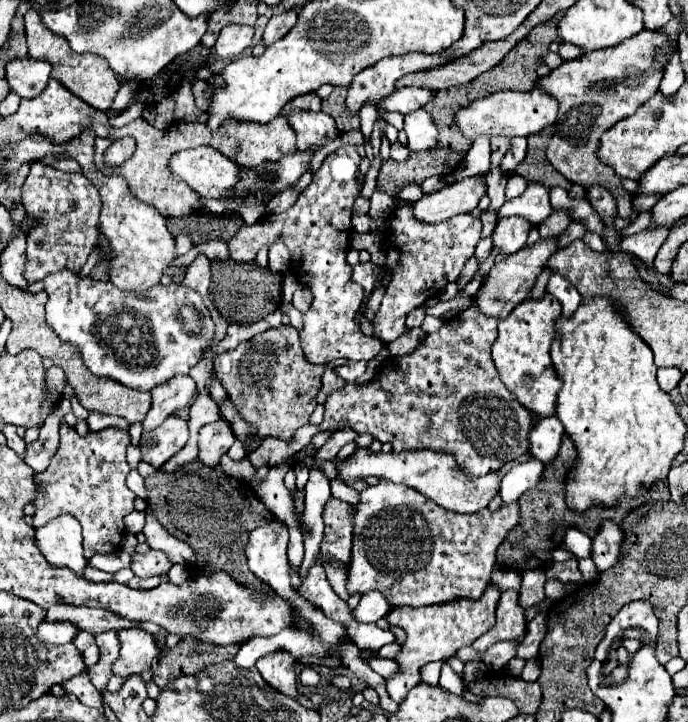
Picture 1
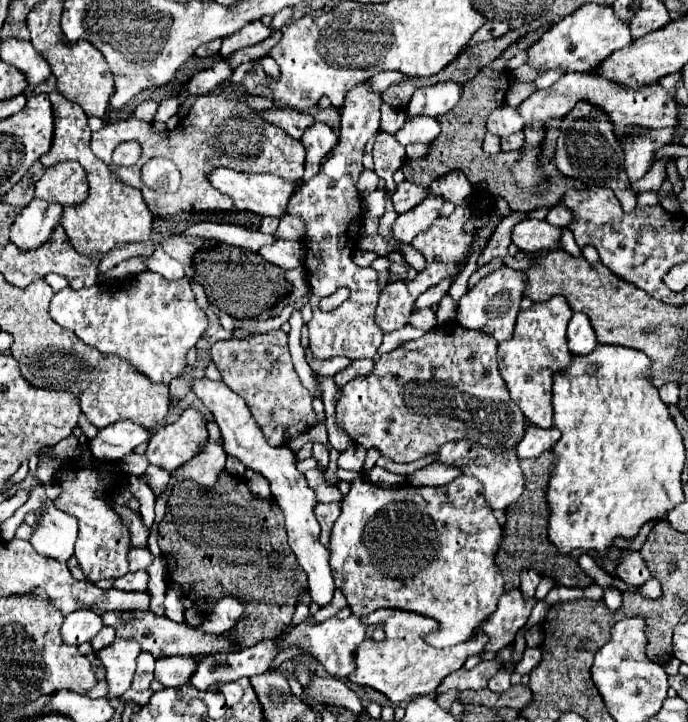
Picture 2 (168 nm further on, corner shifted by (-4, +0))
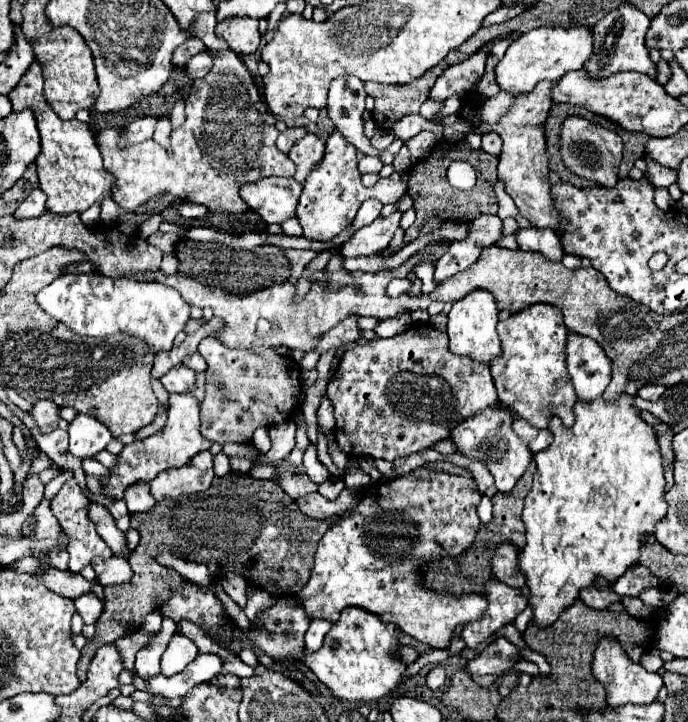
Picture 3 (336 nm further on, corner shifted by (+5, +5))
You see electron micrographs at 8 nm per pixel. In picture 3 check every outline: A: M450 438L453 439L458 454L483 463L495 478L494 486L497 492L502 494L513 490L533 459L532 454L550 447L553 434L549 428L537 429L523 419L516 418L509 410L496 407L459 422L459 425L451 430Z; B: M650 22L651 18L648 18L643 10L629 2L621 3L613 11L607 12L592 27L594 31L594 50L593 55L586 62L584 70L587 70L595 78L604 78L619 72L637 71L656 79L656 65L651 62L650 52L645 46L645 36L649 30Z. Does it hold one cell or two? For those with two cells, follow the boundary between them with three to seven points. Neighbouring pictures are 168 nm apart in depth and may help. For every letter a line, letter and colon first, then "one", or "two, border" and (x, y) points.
A: two, border (515, 417), (511, 428), (526, 443), (531, 454)
B: one

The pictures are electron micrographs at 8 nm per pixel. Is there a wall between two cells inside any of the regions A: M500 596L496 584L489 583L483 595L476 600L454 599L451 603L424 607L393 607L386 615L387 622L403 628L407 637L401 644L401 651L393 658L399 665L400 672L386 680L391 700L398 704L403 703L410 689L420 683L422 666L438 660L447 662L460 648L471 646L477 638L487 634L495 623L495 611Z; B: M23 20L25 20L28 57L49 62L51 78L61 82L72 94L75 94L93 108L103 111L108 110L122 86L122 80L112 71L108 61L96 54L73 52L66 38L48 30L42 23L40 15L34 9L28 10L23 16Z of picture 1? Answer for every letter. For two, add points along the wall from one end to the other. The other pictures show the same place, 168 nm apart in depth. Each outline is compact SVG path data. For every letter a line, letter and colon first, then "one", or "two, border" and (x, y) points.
A: one
B: one

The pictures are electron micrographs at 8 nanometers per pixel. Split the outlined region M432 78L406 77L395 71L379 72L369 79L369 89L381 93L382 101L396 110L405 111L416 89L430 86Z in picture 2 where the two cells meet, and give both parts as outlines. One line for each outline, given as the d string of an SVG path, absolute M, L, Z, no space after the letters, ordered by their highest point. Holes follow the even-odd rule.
M379 72L376 76L369 79L369 89L381 93L384 92L385 88L389 88L393 83L396 84L402 79L406 79L406 76L400 72Z
M406 77L396 84L393 83L389 88L385 88L384 92L381 92L382 101L396 110L405 111L416 89L430 86L430 80L432 78L429 77Z

